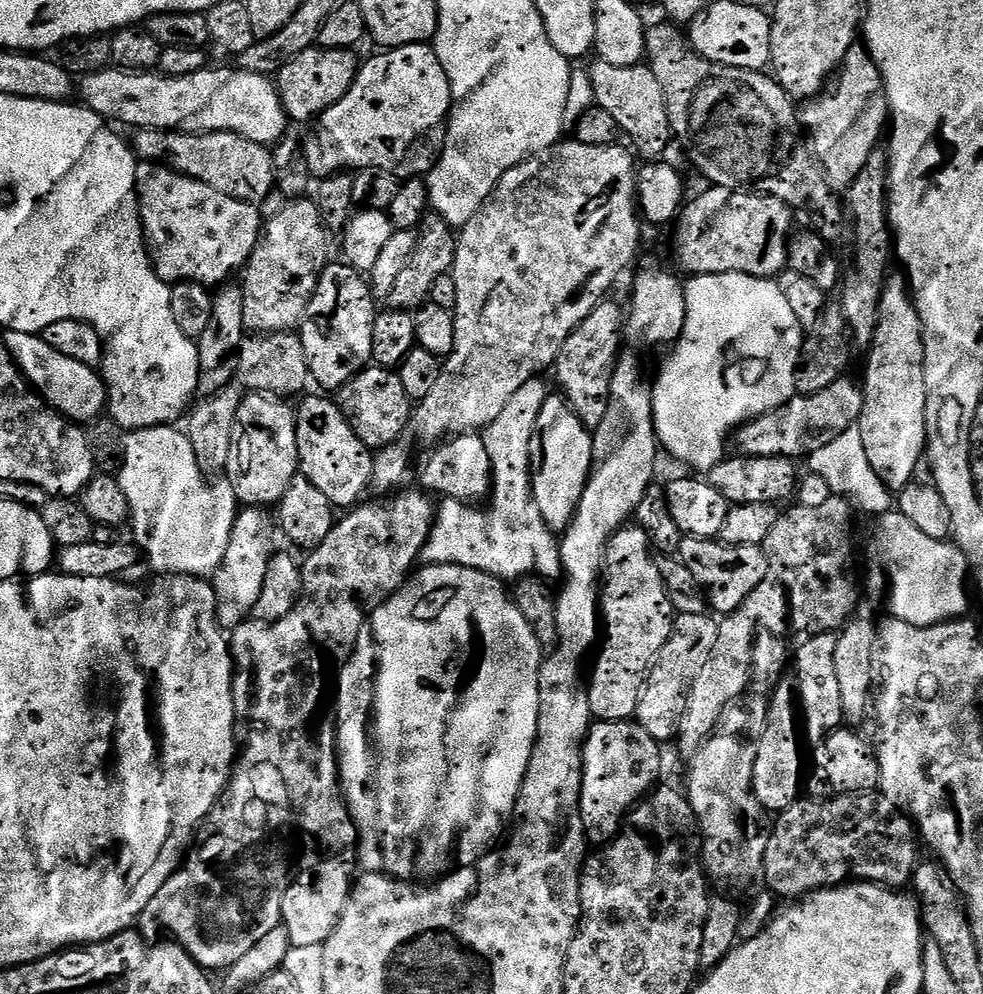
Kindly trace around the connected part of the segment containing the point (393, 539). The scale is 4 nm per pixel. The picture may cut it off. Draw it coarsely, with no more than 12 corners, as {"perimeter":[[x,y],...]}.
{"perimeter":[[437,505],[337,519],[281,620],[231,629],[242,747],[144,907],[201,968],[357,843],[334,681]]}

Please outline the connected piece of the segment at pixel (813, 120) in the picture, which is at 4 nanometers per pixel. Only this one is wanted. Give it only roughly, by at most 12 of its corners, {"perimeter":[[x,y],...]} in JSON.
{"perimeter":[[850,49],[803,127],[833,189],[862,174],[889,120],[879,65]]}

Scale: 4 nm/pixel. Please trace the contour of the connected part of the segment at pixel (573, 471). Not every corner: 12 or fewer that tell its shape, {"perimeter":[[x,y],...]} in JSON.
{"perimeter":[[549,395],[530,442],[532,497],[562,534],[592,469],[592,432]]}

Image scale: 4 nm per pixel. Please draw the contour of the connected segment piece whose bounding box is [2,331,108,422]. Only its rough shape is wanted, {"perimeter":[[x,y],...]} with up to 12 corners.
{"perimeter":[[34,332],[2,338],[25,380],[61,416],[91,422],[108,389]]}

